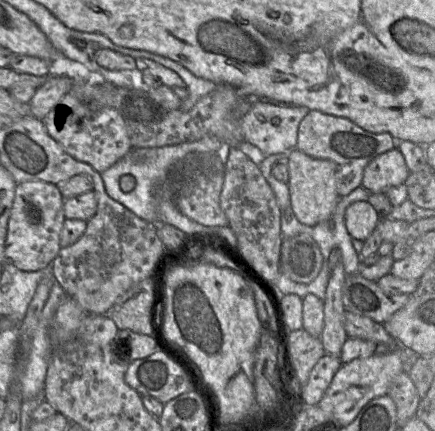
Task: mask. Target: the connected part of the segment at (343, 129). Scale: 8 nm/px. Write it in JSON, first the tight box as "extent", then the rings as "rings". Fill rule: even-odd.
{"extent":[296,110,397,197],"rings":[[[309,110],[299,124],[296,148],[310,157],[336,163],[336,187],[342,197],[362,186],[365,167],[378,155],[397,148],[397,140],[389,133],[368,132],[347,118]]]}

